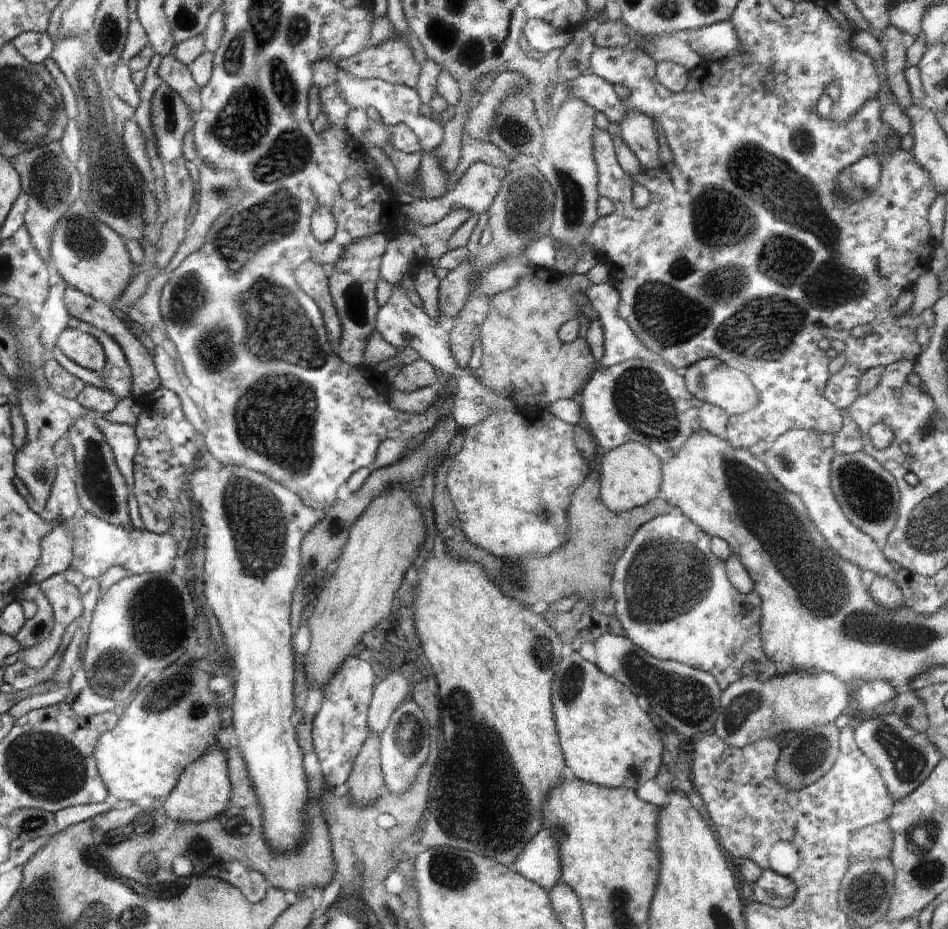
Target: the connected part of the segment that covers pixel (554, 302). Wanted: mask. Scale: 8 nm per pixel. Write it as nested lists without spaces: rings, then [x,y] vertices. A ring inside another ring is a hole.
[[[536,267],[531,277],[518,280],[518,284],[514,284],[510,290],[498,292],[492,297],[488,304],[488,316],[480,324],[481,366],[473,372],[483,387],[496,392],[507,389],[509,393],[532,396],[552,407],[557,400],[572,399],[586,385],[598,367],[598,362],[592,357],[586,340],[590,320],[580,312],[574,298],[577,292],[585,294],[592,282],[586,274],[571,275],[570,281],[564,282],[567,279],[569,278],[555,269]],[[572,319],[580,321],[580,333],[574,342],[566,344],[560,340],[558,330]]]

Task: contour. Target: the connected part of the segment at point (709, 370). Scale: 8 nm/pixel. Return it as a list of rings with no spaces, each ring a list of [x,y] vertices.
[[[713,357],[704,358],[696,364],[692,364],[687,368],[683,376],[686,390],[696,396],[702,402],[722,408],[729,416],[740,415],[753,408],[758,402],[757,392],[750,383],[748,376],[740,370],[728,367],[726,363],[715,360]]]

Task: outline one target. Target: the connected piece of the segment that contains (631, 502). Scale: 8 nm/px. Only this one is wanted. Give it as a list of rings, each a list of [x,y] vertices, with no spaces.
[[[626,442],[613,450],[604,452],[598,482],[600,485],[600,500],[610,511],[620,512],[633,510],[651,502],[660,495],[660,460],[650,448],[636,442]]]

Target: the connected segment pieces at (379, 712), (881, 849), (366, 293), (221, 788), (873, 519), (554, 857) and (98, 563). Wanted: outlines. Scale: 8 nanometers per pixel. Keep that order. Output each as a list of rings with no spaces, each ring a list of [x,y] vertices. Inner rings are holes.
[[[395,667],[393,669],[388,678],[375,683],[369,704],[368,726],[371,732],[377,735],[386,730],[386,725],[396,707],[406,700],[406,696],[410,696],[414,688],[403,670]]]
[[[882,820],[854,830],[848,842],[848,852],[851,859],[890,859],[892,844],[892,830],[886,820]]]
[[[378,233],[350,242],[345,255],[327,271],[330,296],[342,324],[342,336],[336,344],[336,354],[350,366],[363,364],[368,338],[376,330],[376,316],[380,310],[376,300],[376,285],[381,279],[381,259],[389,240],[386,234]]]
[[[210,749],[200,758],[193,760],[186,769],[186,776],[182,776],[182,784],[170,791],[164,799],[163,806],[166,814],[180,822],[204,823],[216,819],[226,810],[230,800],[229,768],[226,768],[226,758],[220,750]]]
[[[859,451],[853,454],[836,453],[831,463],[831,477],[834,497],[845,516],[862,532],[871,534],[881,545],[898,520],[900,494],[892,474],[874,458]]]
[[[542,828],[514,861],[513,871],[549,892],[560,882],[559,844],[548,829]]]
[[[88,511],[73,526],[75,555],[71,566],[86,578],[98,579],[114,565],[125,566],[132,575],[166,574],[173,570],[178,544],[170,533],[157,535],[145,528],[127,531]]]

